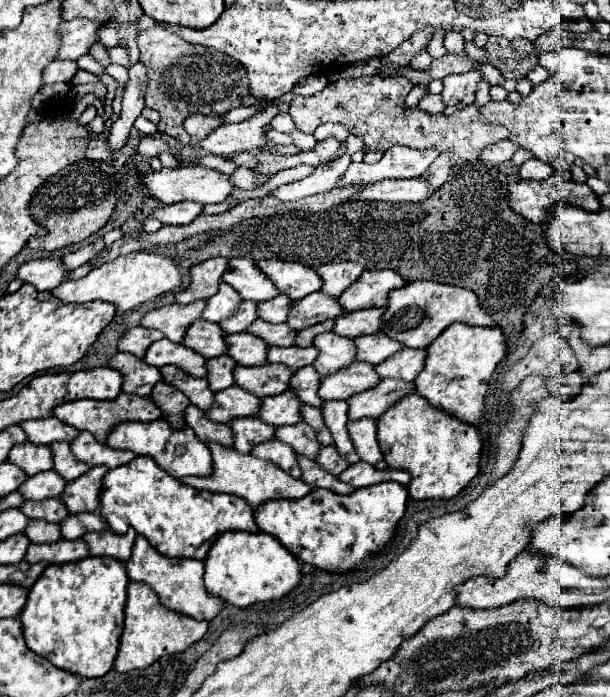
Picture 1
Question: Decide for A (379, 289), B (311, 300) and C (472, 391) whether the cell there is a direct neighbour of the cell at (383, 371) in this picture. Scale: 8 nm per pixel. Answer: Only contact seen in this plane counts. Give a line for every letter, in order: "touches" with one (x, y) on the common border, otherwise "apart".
A: apart
B: apart
C: touches (423, 366)

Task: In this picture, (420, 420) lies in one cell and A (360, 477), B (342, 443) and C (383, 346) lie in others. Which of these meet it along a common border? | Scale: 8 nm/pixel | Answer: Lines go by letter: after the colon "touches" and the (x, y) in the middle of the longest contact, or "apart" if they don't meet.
A: touches (404, 470)
B: apart
C: apart

